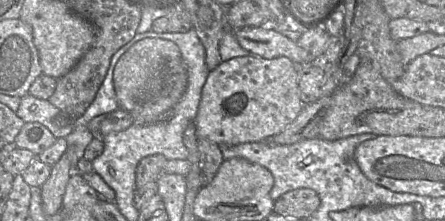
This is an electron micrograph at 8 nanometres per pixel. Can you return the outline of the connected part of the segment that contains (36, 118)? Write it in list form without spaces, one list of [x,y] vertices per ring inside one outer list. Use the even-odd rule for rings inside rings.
[[[26,94],[21,98],[19,108],[16,115],[21,118],[25,123],[38,122],[46,126],[52,134],[58,138],[65,138],[74,129],[74,120],[63,126],[57,126],[53,122],[53,118],[61,111],[53,106],[48,100],[42,100]]]

